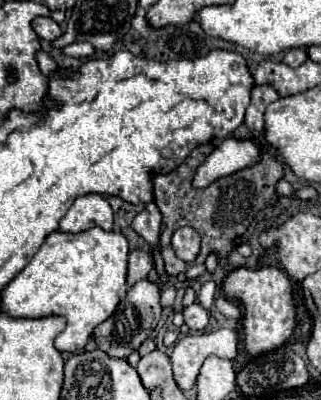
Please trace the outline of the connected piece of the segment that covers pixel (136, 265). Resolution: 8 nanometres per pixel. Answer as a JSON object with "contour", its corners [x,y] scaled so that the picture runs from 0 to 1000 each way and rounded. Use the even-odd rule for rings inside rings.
{"contour":[[[411,625],[399,640],[399,685],[393,705],[399,715],[417,715],[430,700],[461,695],[461,680],[474,675],[474,640],[449,625]]]}

